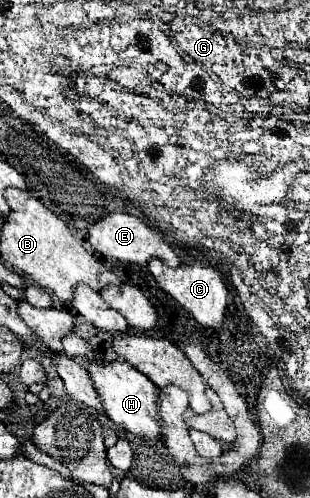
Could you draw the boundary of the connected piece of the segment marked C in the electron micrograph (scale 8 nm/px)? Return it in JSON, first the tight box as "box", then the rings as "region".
{"box":[147,259,227,327],"region":[[[151,259],[147,263],[151,275],[159,283],[163,291],[167,291],[185,311],[189,311],[197,323],[203,327],[221,327],[227,309],[227,289],[223,283],[223,275],[215,267],[203,265],[179,265],[175,269],[163,265],[159,259]]]}

